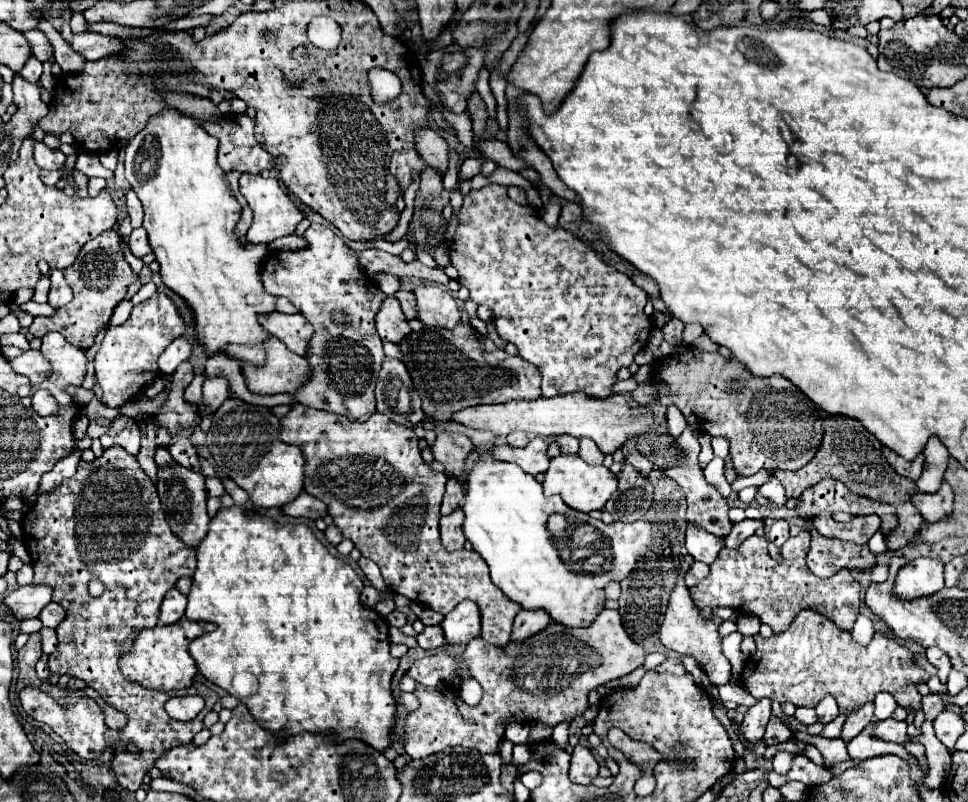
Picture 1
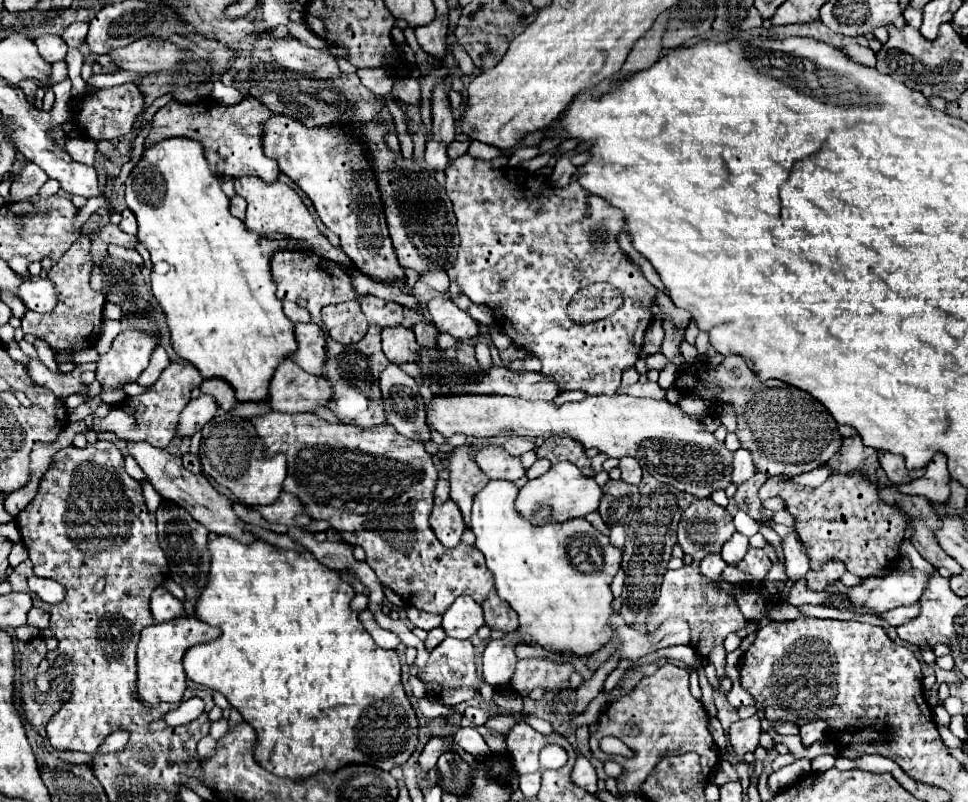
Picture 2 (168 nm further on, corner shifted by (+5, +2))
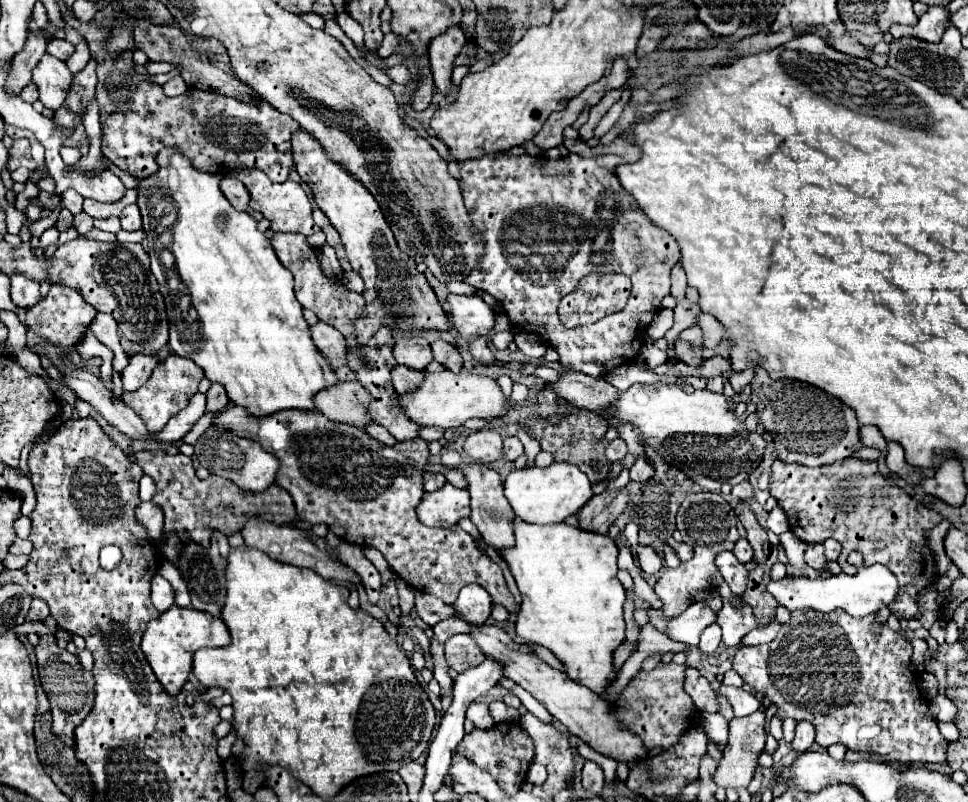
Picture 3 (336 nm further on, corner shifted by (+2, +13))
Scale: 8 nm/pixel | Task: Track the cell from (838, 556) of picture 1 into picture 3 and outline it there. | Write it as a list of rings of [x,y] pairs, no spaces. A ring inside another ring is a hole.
[[[846,458],[834,464],[826,464],[820,468],[808,468],[802,464],[786,464],[782,460],[776,460],[772,464],[772,478],[770,478],[770,494],[776,498],[778,506],[786,512],[790,530],[796,538],[800,538],[806,544],[820,544],[826,538],[834,538],[842,544],[840,554],[840,566],[844,574],[856,574],[858,568],[850,566],[846,562],[846,556],[852,550],[862,552],[864,566],[872,564],[884,564],[896,578],[898,578],[898,596],[892,602],[892,614],[898,620],[910,620],[918,618],[918,596],[934,584],[938,570],[936,570],[936,558],[934,552],[928,548],[928,534],[930,530],[942,520],[942,516],[922,504],[918,504],[914,498],[910,498],[902,488],[892,486],[878,470],[878,464],[874,460],[860,460],[860,458]]]

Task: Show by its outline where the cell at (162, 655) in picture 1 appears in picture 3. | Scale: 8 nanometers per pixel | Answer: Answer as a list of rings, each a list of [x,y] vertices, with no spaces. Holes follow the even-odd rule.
[[[172,606],[160,618],[152,620],[142,636],[142,652],[152,666],[156,678],[164,684],[170,696],[178,696],[192,672],[192,656],[200,648],[222,648],[230,644],[230,632],[220,618],[198,612],[194,608]]]

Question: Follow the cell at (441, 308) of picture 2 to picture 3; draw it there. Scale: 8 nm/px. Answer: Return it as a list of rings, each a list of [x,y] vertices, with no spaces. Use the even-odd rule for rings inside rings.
[[[448,296],[452,310],[450,322],[462,340],[476,340],[488,336],[494,328],[494,310],[480,296]]]

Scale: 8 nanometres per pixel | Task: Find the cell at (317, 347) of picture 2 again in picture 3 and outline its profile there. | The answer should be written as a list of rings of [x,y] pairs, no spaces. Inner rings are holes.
[[[318,322],[316,326],[312,326],[310,332],[312,332],[312,340],[318,346],[318,350],[334,366],[336,376],[340,380],[354,380],[356,374],[352,374],[352,368],[348,368],[348,356],[346,356],[348,344],[346,344],[344,336],[336,328],[332,328],[324,322]]]

